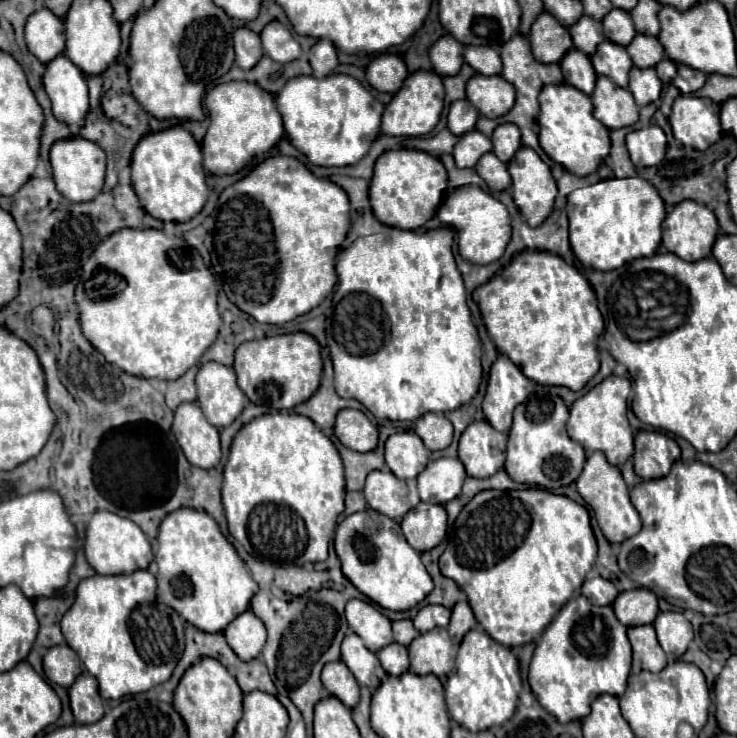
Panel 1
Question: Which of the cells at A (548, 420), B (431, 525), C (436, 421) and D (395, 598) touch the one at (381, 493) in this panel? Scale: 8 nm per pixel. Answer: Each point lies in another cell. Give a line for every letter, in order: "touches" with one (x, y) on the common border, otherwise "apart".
A: apart
B: touches (407, 513)
C: apart
D: touches (383, 514)

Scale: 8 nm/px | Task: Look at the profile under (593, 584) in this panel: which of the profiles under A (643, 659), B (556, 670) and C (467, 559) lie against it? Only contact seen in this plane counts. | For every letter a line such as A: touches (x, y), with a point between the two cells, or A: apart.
A: apart
B: touches (592, 602)
C: touches (583, 581)

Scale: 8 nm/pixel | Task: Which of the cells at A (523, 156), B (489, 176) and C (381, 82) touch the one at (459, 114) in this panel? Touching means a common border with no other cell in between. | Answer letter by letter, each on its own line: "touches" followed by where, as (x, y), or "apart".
A: apart
B: apart
C: apart

